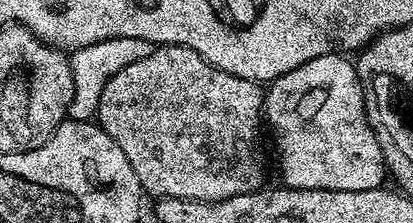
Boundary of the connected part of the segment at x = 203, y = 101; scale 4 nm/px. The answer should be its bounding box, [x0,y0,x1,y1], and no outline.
[96,45,265,203]

